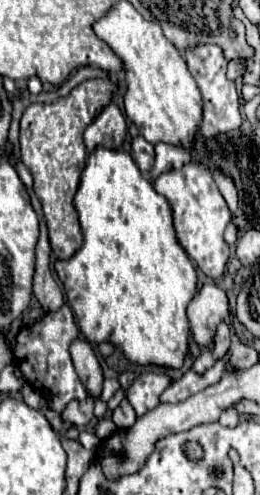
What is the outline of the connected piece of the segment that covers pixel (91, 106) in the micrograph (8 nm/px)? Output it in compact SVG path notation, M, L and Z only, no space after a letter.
M89 79L55 103L29 105L21 117L21 161L33 175L33 189L43 205L51 249L57 259L69 259L83 245L83 231L73 203L87 159L83 131L113 101L115 91L117 85L111 79Z

